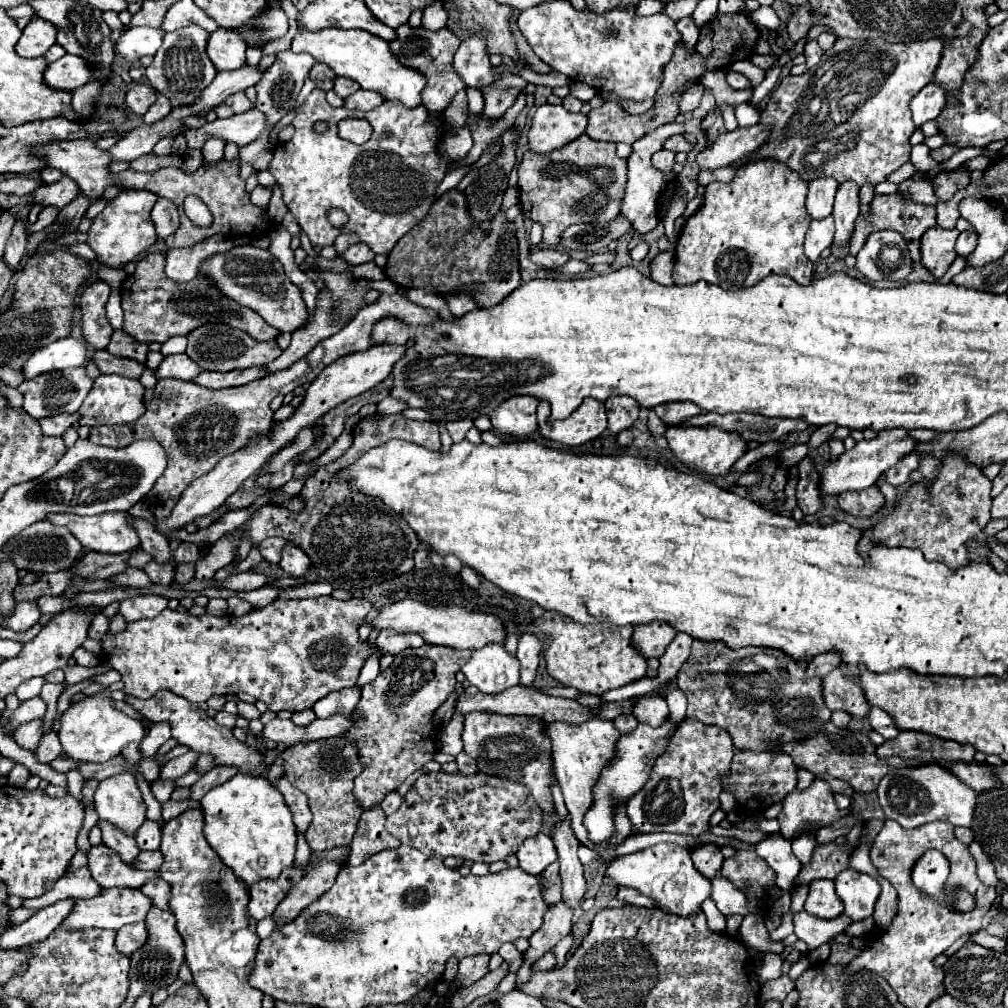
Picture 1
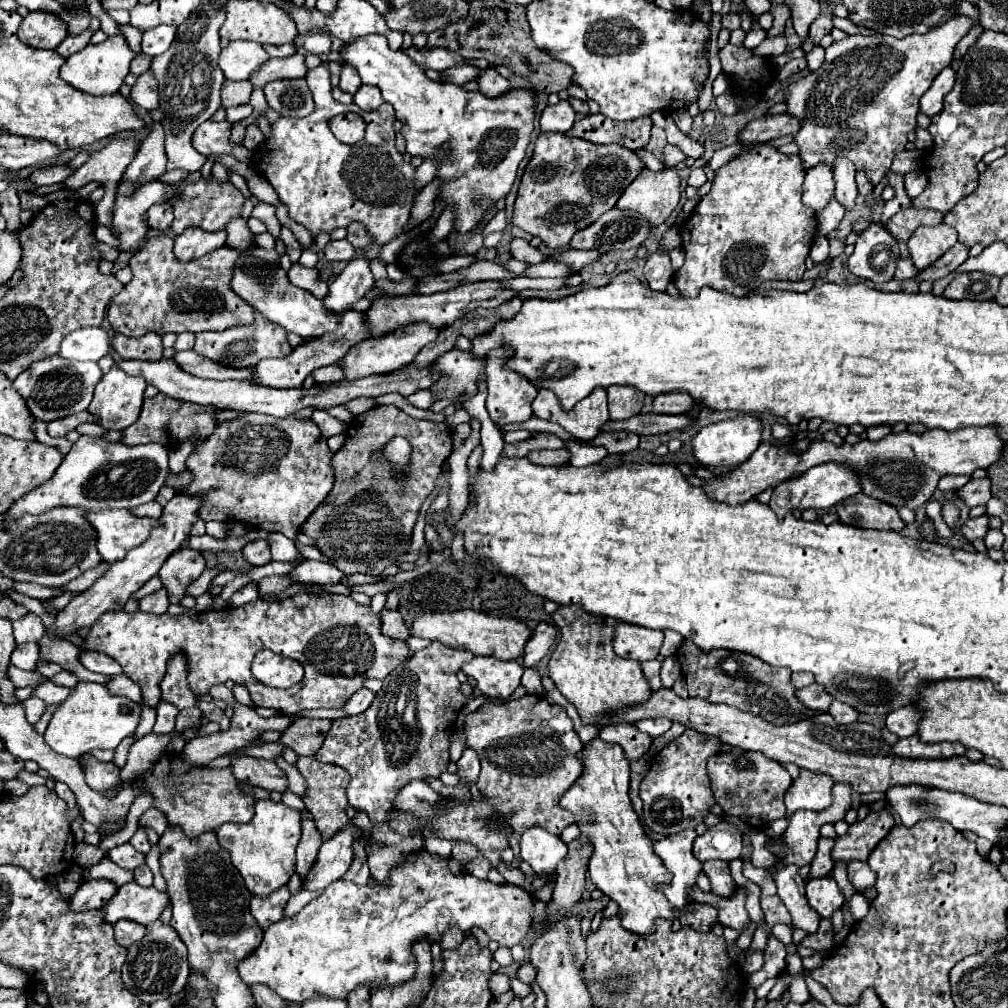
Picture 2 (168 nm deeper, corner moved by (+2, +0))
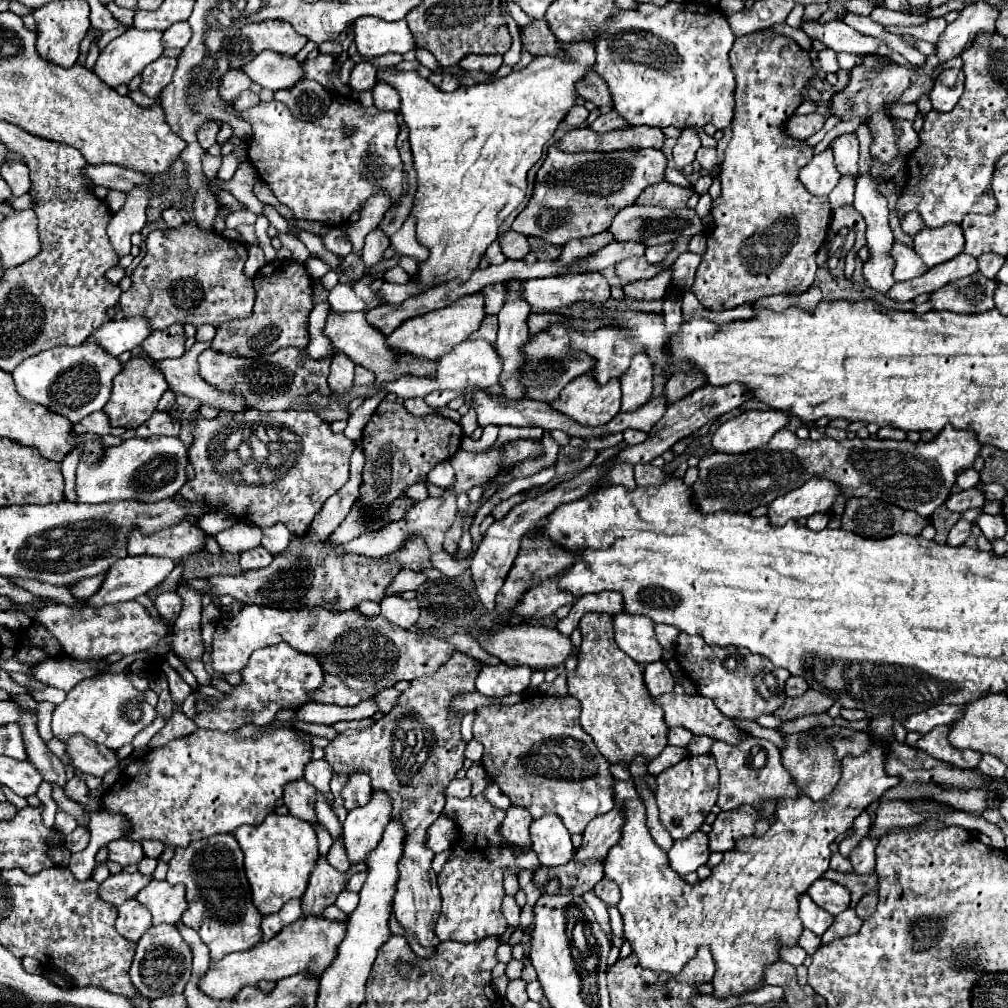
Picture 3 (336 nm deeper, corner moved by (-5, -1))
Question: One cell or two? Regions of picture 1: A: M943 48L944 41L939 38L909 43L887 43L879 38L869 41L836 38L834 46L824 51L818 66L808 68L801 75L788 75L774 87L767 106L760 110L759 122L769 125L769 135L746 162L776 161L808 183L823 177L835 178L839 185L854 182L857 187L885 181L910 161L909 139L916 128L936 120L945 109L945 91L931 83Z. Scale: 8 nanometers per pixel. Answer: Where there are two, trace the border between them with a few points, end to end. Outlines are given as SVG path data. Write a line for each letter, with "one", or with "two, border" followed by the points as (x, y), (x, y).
A: two, border (930, 83), (923, 86), (909, 101), (912, 123), (916, 127)

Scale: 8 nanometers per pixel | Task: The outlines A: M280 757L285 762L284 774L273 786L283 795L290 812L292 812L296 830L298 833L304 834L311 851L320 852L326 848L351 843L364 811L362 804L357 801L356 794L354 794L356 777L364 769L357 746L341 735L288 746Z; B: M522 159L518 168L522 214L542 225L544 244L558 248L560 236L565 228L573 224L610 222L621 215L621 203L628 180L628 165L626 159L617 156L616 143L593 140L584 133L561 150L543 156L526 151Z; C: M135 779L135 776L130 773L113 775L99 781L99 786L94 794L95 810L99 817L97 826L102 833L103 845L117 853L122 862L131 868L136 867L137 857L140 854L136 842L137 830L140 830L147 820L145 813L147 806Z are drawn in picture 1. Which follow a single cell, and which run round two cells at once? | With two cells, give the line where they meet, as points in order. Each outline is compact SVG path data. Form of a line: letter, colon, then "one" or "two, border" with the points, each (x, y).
A: two, border (284, 773), (307, 799), (311, 817), (303, 833)
B: one
C: two, border (99, 820), (108, 821), (118, 831), (135, 839)

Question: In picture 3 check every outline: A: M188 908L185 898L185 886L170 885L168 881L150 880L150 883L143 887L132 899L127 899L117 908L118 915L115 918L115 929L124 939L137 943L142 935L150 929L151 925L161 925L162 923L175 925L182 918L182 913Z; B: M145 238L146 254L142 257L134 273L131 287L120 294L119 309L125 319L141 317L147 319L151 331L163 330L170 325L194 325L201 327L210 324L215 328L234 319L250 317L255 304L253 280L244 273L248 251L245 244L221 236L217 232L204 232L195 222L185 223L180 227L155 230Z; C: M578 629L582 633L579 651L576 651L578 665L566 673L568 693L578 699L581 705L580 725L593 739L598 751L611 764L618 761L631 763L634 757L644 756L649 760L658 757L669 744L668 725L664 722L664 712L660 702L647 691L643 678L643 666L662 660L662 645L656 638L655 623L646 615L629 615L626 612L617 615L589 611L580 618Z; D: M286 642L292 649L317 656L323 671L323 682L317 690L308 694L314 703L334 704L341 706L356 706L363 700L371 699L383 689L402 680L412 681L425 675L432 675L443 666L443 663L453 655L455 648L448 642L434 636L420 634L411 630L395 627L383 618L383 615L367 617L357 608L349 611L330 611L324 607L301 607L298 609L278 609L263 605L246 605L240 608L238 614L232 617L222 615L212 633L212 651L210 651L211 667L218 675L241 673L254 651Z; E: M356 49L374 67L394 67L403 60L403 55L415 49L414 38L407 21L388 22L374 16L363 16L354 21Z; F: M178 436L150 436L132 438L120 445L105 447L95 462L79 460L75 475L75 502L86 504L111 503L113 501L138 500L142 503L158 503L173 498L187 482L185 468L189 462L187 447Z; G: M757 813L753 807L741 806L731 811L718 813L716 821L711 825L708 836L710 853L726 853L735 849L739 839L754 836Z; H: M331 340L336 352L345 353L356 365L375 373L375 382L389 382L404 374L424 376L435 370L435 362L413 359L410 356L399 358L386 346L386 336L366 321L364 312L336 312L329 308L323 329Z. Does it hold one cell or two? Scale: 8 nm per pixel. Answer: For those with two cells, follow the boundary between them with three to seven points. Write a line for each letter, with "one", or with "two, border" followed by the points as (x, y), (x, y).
A: two, border (133, 898), (150, 913), (150, 922), (152, 924)
B: one
C: two, border (613, 616), (615, 643), (642, 666)
D: one
E: two, border (402, 55), (398, 52), (386, 52), (368, 59)
F: one
G: one
H: one

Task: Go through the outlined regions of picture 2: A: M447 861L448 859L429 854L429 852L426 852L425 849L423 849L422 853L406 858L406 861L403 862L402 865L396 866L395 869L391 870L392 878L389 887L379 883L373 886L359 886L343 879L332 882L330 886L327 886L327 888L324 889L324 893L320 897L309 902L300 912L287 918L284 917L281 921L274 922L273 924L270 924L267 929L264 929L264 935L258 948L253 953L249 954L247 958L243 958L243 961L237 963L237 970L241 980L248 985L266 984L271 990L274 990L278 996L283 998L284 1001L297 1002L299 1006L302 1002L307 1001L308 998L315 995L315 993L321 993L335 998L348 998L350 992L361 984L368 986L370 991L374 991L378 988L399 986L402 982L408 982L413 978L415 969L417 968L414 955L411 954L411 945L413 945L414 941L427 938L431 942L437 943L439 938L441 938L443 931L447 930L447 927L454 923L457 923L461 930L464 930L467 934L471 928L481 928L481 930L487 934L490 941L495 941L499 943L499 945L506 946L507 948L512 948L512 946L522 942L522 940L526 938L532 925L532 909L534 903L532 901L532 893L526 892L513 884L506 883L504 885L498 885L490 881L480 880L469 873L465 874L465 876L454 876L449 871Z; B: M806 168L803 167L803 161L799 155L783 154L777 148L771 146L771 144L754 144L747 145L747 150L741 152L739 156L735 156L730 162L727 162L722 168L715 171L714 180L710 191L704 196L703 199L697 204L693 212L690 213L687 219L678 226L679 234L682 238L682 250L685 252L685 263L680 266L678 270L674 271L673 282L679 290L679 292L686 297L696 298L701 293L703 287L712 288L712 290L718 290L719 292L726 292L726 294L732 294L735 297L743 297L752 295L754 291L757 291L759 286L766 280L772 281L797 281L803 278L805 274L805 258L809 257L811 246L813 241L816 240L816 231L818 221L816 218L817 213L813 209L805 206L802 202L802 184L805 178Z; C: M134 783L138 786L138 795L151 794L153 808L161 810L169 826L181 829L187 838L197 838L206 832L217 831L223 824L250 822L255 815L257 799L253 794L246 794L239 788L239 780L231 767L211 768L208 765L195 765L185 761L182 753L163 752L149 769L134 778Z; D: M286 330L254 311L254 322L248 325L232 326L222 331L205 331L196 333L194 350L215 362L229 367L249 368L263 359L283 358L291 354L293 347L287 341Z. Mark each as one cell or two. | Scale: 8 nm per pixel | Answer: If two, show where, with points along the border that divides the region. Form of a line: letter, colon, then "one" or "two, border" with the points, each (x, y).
A: one
B: one
C: one
D: one

